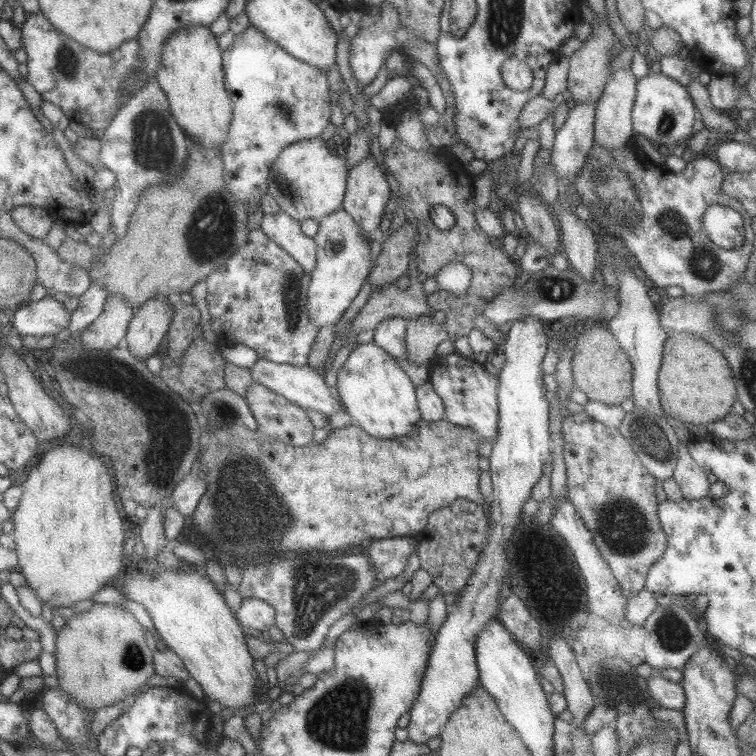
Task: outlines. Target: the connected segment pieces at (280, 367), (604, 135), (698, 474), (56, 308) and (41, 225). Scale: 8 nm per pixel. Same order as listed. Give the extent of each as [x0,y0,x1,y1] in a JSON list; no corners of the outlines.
[[250,358,345,418],[593,69,636,154],[672,442,710,499],[11,296,70,336],[9,206,54,240]]

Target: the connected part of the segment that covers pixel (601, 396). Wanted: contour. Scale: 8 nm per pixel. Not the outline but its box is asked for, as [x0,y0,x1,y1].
[570,322,632,406]

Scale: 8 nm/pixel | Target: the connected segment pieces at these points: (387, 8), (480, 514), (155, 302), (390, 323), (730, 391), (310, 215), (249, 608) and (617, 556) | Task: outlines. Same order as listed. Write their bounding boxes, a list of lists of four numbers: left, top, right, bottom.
[[348,4,398,89],[413,499,488,593],[124,296,172,361],[372,316,406,359],[657,332,736,425],[267,138,348,221],[234,597,275,633],[560,411,666,597]]

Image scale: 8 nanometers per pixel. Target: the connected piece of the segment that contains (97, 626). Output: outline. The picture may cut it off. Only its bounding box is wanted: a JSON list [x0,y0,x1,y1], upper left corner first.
[55,603,153,713]

